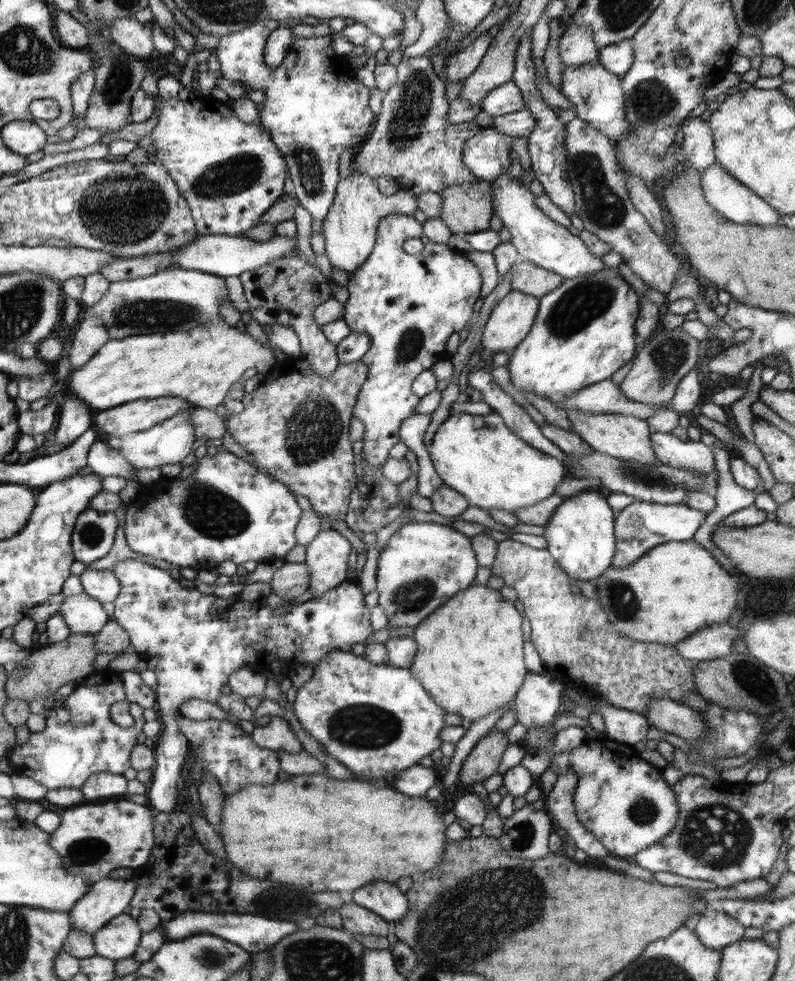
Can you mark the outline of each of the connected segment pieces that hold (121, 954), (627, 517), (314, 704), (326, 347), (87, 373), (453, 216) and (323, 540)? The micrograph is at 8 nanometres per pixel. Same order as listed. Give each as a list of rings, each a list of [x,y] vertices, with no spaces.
[[[129,914],[115,916],[92,936],[98,955],[122,960],[132,957],[141,945],[138,922]]]
[[[634,501],[615,515],[616,550],[611,566],[629,568],[652,548],[670,541],[692,541],[696,531],[702,526],[707,513],[680,504],[647,503]]]
[[[334,649],[330,652],[316,667],[314,667],[314,674],[309,682],[304,686],[298,688],[298,694],[292,706],[295,716],[300,722],[306,734],[310,734],[318,743],[322,744],[326,749],[328,755],[332,755],[336,760],[339,760],[344,766],[348,767],[357,776],[396,776],[399,772],[405,771],[406,767],[418,765],[418,761],[423,756],[428,756],[436,748],[440,748],[442,741],[440,741],[440,730],[446,726],[444,716],[446,711],[430,697],[430,694],[423,688],[421,682],[412,674],[412,669],[397,668],[394,665],[370,665],[362,654],[355,652],[343,652],[342,650]]]
[[[289,255],[262,267],[256,267],[243,272],[238,278],[240,278],[243,284],[244,298],[248,301],[249,311],[254,320],[262,324],[262,326],[282,325],[294,329],[294,333],[301,340],[301,358],[309,362],[313,371],[317,372],[320,376],[328,378],[339,367],[337,345],[332,344],[325,337],[325,334],[322,333],[322,327],[318,327],[314,323],[314,310],[325,300],[332,297],[332,287],[329,286],[321,270],[308,265],[304,260],[300,260],[296,256]]]
[[[220,318],[190,330],[108,339],[108,342],[97,350],[94,358],[83,367],[75,368],[67,380],[66,388],[72,396],[85,402],[96,412],[120,407],[121,404],[133,403],[135,400],[161,399],[166,396],[175,396],[187,400],[189,404],[212,410],[228,398],[230,386],[240,381],[246,370],[256,368],[258,373],[266,375],[276,362],[270,346],[258,342],[246,332],[240,332],[236,327],[230,327]]]
[[[476,180],[444,189],[439,219],[453,234],[468,234],[490,229],[492,220],[492,182]]]
[[[322,529],[306,547],[306,566],[310,573],[309,590],[315,599],[347,578],[350,542],[337,529]]]

